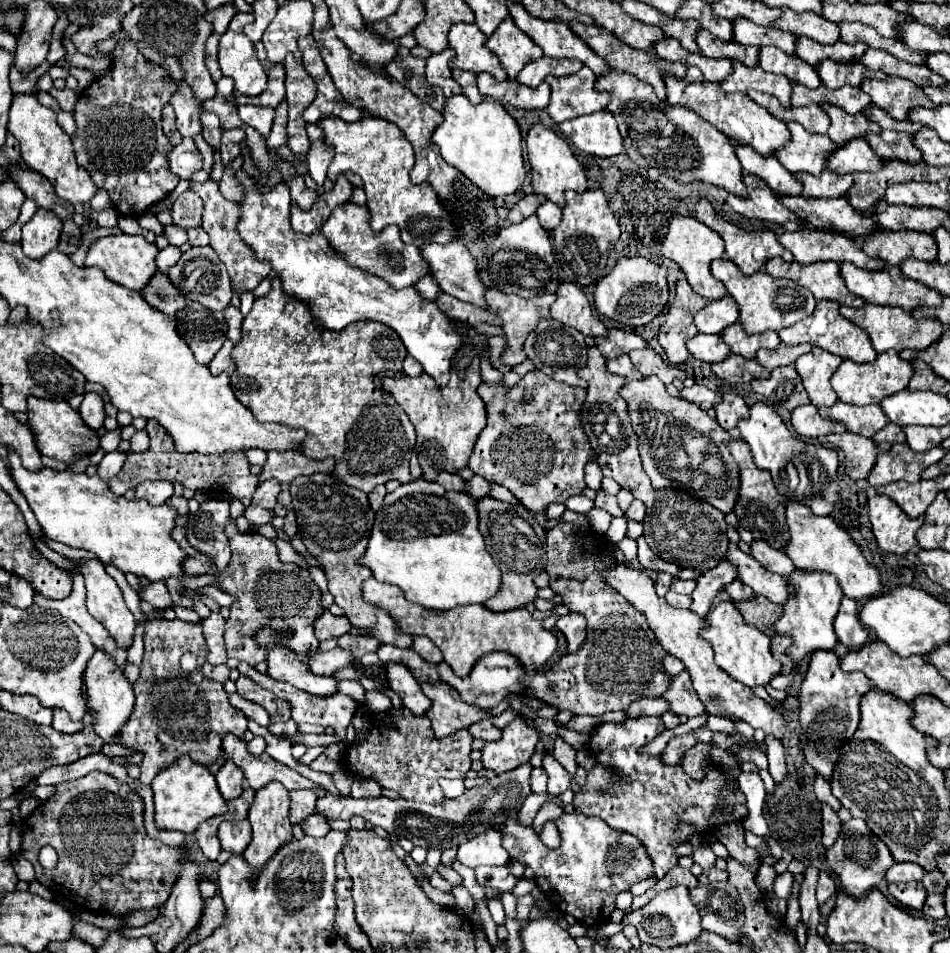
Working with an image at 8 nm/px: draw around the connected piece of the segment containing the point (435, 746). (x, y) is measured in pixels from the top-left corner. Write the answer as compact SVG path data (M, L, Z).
M406 708L390 710L390 724L374 724L362 742L354 742L346 750L344 770L354 776L374 778L382 788L398 792L406 800L440 804L444 802L438 778L466 778L470 770L472 734L460 730L450 738L438 740L432 732L430 720L426 716L414 716Z

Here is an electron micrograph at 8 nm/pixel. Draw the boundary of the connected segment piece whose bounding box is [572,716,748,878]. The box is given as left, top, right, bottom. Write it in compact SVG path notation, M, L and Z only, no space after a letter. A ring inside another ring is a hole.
M656 716L640 717L638 719L626 719L622 723L607 722L596 726L596 730L590 736L590 752L596 758L594 768L588 772L586 786L574 796L574 810L584 816L596 816L602 818L610 828L628 832L636 838L640 838L654 862L654 874L656 878L664 878L668 870L678 866L678 854L676 846L688 842L692 836L704 836L712 834L716 828L720 828L726 822L738 822L744 820L748 814L746 798L742 790L726 778L722 770L718 770L712 764L704 764L706 780L694 780L682 770L682 760L674 766L666 764L662 756L650 756L642 754L640 748L652 742L656 736L664 732L664 724ZM716 808L728 810L726 816L714 816Z

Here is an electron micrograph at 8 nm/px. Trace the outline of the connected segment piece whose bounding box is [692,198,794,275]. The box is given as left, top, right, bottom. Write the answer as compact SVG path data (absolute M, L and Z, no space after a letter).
M704 198L694 204L692 214L694 214L694 218L698 218L700 222L704 222L708 228L712 228L714 232L720 234L720 238L724 240L724 246L726 246L726 257L732 260L734 264L738 264L738 268L746 275L752 275L754 272L760 270L760 266L762 266L768 258L781 257L782 260L786 260L786 262L792 262L792 260L794 260L794 256L782 248L780 242L776 240L776 234L774 234L773 231L746 232L746 230L742 230L742 228L738 228L738 226L734 226L734 224L730 224L730 222L718 218L718 214L716 214L714 208L712 208L712 204L710 204L708 200L704 200Z

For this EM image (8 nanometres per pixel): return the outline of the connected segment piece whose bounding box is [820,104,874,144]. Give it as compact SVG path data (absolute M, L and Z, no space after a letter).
M820 104L820 106L824 108L824 112L830 118L830 128L826 134L836 144L846 144L848 140L864 136L866 132L874 130L874 124L868 118L864 118L862 114L848 114L846 110L842 110L834 104Z

